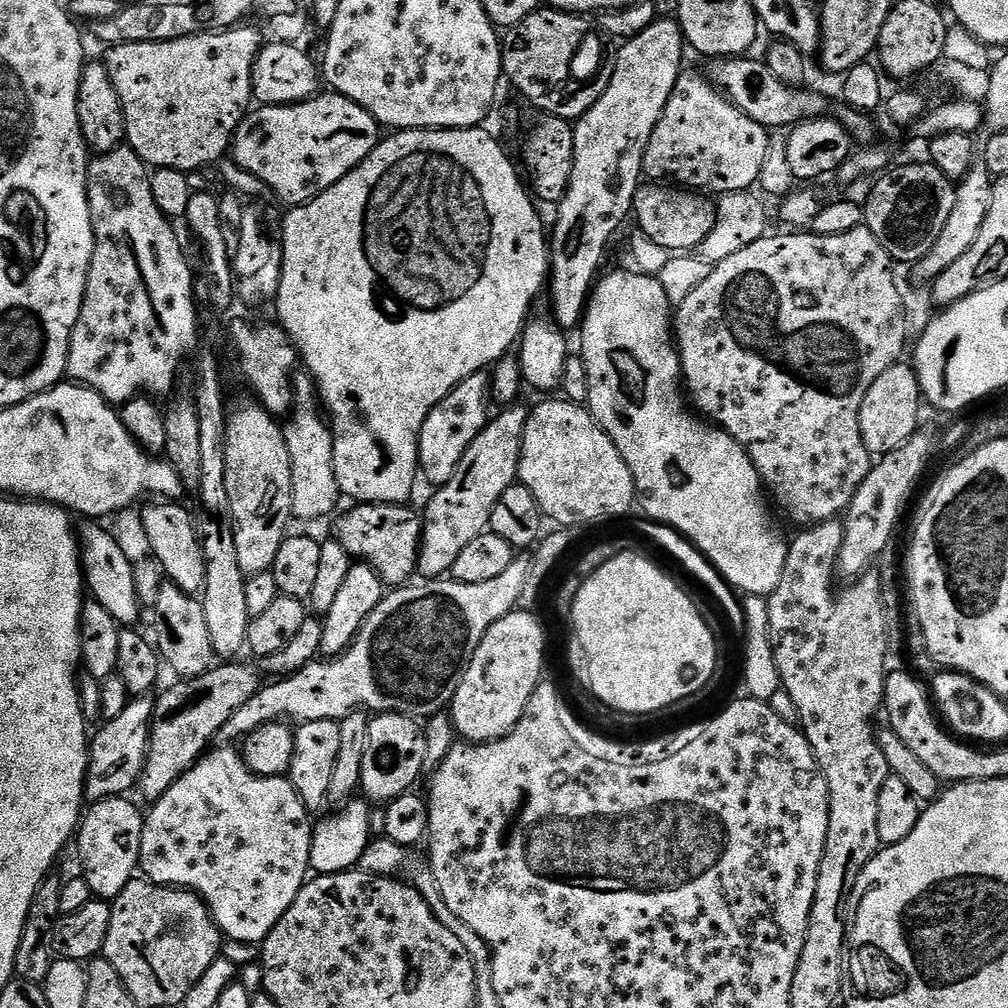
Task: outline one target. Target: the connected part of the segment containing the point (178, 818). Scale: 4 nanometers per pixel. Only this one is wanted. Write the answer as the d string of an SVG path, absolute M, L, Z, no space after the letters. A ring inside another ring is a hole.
M216 746L149 808L142 830L139 871L153 884L187 888L202 897L227 939L263 945L310 876L314 820L308 817L310 809L298 798L291 779L254 774L235 747Z

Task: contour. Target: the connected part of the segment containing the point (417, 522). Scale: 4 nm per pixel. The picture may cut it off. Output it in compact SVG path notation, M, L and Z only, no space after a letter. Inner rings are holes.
M357 503L349 512L342 512L335 517L334 538L353 561L370 565L388 586L409 583L417 575L420 535L424 529L419 511L415 512L408 504Z

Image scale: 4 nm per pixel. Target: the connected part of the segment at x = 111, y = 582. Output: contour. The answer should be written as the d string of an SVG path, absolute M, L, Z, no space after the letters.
M84 522L79 525L78 539L82 549L82 567L84 570L84 580L87 591L90 593L91 599L95 603L100 604L106 610L110 610L110 614L115 618L117 624L121 626L136 626L140 620L140 611L142 605L138 594L134 590L134 570L132 569L132 560L130 556L124 553L124 548L103 528L100 522Z

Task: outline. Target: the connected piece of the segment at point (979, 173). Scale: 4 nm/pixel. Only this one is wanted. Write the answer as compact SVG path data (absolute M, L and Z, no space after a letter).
M976 155L966 175L956 184L954 210L950 210L950 218L946 218L946 226L942 226L942 234L938 234L938 242L934 242L934 246L930 246L926 255L914 265L918 279L925 282L936 280L938 274L946 270L946 266L958 262L958 258L962 258L962 254L966 254L966 250L974 246L974 238L978 238L978 230L982 230L982 222L986 222L986 210L990 206L993 183L994 178L986 170L983 155Z

